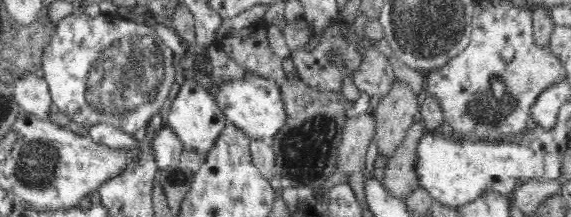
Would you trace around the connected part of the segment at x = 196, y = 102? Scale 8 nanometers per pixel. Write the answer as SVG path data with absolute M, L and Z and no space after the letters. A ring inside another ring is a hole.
M186 79L177 98L172 102L167 116L169 127L182 142L182 145L196 150L199 154L210 153L227 128L228 120L219 110L216 102L196 83Z

